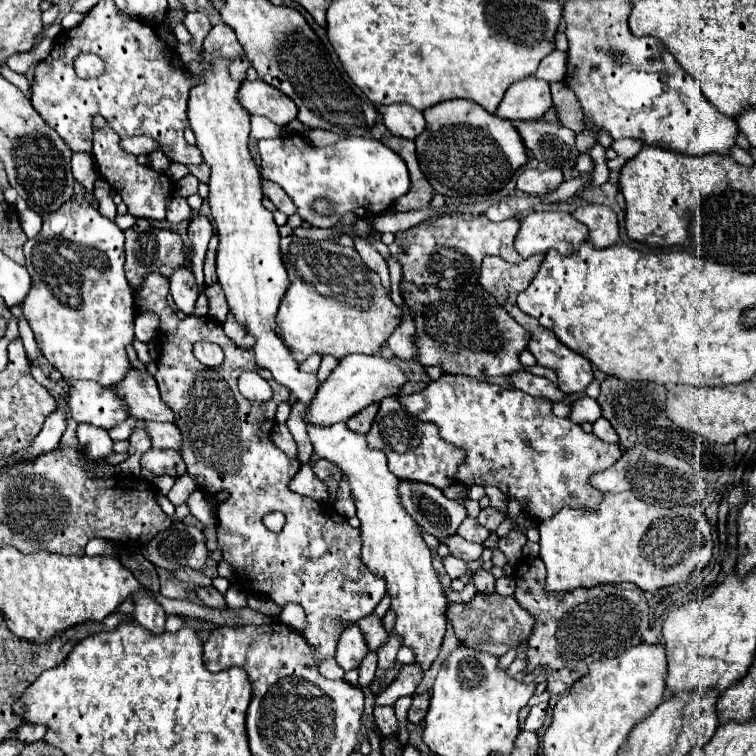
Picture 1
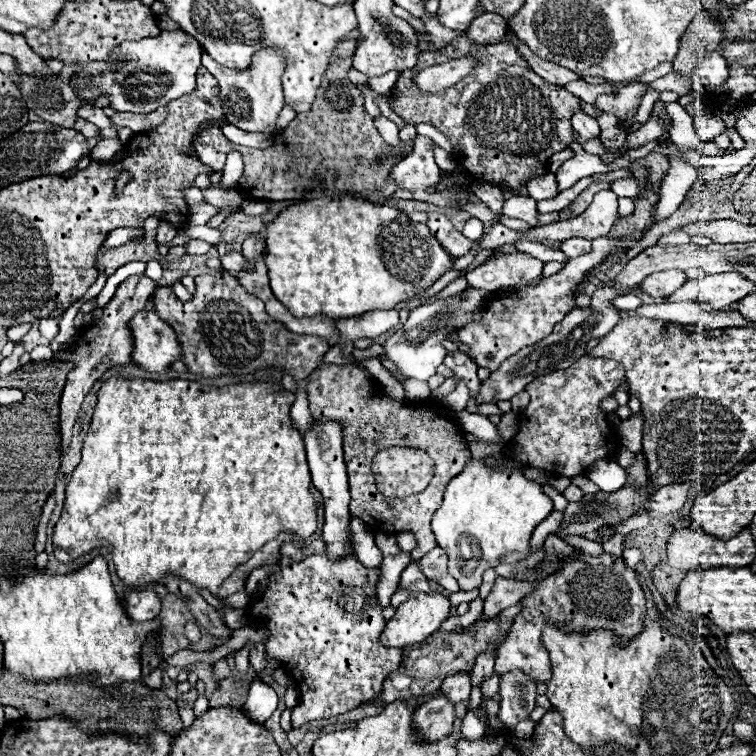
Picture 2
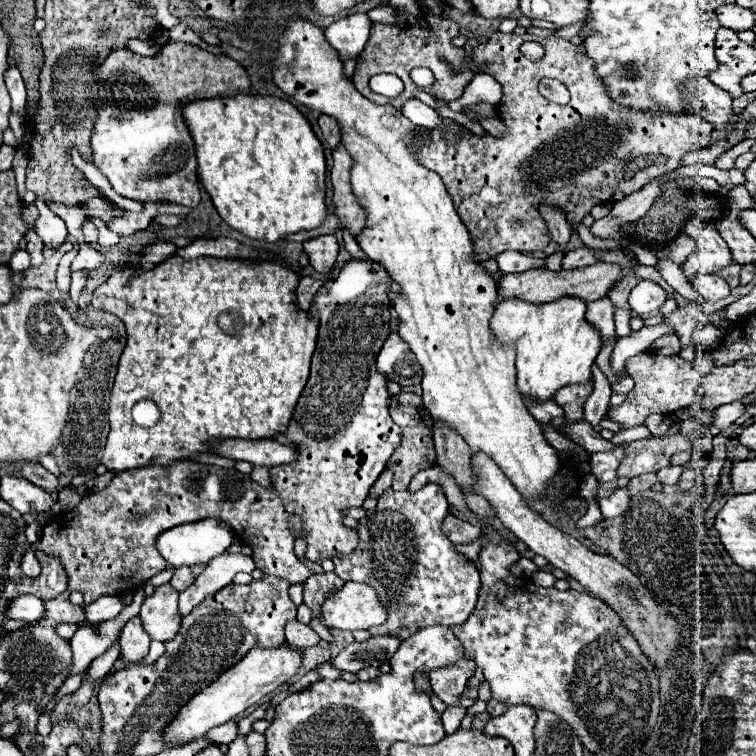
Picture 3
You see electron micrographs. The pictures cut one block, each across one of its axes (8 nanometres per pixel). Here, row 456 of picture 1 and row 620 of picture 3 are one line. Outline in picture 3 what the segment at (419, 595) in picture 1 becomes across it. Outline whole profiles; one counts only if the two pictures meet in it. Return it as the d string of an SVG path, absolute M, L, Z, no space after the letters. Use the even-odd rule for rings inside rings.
M346 582L322 606L320 622L338 630L368 630L384 624L388 618L386 606L380 602L376 590L368 584Z

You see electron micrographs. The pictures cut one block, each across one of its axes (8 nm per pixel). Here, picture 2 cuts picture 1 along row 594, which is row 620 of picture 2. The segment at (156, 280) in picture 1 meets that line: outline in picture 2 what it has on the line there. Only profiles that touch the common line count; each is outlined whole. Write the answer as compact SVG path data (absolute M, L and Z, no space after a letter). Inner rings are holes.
M326 554L308 556L302 562L290 558L280 560L280 580L270 582L268 590L248 602L246 614L250 620L264 622L270 630L266 640L268 658L278 660L292 674L292 682L300 690L300 702L292 710L292 730L302 728L308 722L332 718L344 714L364 702L376 698L390 672L402 662L402 648L388 648L380 644L380 634L386 626L382 608L376 598L378 570L362 566L354 556L332 562Z

